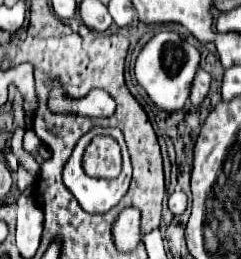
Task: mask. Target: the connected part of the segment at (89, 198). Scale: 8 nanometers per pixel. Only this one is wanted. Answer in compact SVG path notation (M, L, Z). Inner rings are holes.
M97 127L97 129L91 129L89 135L81 137L81 141L77 143L77 147L73 149L73 155L71 155L69 161L65 163L65 169L63 169L63 181L65 181L67 189L77 197L79 205L81 205L85 211L89 211L89 213L105 213L105 211L109 211L113 205L117 205L117 203L121 201L121 197L127 193L127 189L129 189L129 181L131 181L131 161L129 161L129 153L123 133L121 133L117 127ZM95 135L109 135L109 137L113 137L113 139L118 142L119 147L121 147L122 169L119 177L115 177L115 179L95 179L95 177L87 177L85 173L81 173L81 157L83 157L83 149L91 143L91 139L93 139Z

